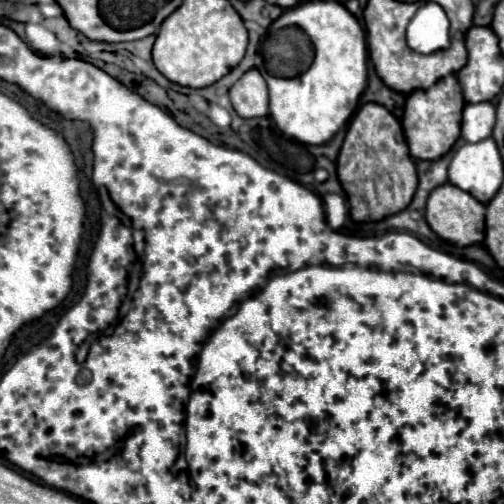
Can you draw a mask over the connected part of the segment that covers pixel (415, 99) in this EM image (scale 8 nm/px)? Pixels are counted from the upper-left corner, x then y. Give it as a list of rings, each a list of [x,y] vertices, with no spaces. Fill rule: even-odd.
[[[452,74],[438,80],[432,88],[414,90],[406,100],[406,108],[404,108],[404,116],[402,116],[402,128],[404,128],[408,148],[410,148],[410,156],[416,160],[442,158],[460,136],[464,104],[466,102],[464,102],[460,84],[458,84],[456,76],[452,76]]]

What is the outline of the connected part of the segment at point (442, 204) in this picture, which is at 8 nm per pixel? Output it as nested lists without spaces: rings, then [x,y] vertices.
[[[442,184],[442,188],[436,188],[428,198],[426,222],[442,240],[458,246],[472,246],[472,244],[484,242],[485,212],[486,206],[474,200],[468,192],[452,184]]]

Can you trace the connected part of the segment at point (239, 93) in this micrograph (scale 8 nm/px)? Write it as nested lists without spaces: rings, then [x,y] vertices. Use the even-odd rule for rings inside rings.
[[[252,68],[246,72],[232,88],[230,100],[238,116],[242,118],[260,118],[268,114],[268,88],[262,74]]]

